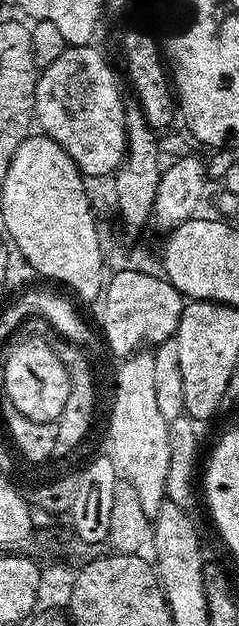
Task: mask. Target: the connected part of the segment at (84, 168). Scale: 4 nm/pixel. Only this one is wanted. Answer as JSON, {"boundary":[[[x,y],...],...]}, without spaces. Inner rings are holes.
{"boundary":[[[92,43],[68,45],[54,63],[39,70],[34,95],[34,121],[44,128],[41,129],[43,136],[54,139],[54,143],[74,159],[85,178],[108,179],[124,161],[126,103],[120,99],[115,71],[94,46]]]}

